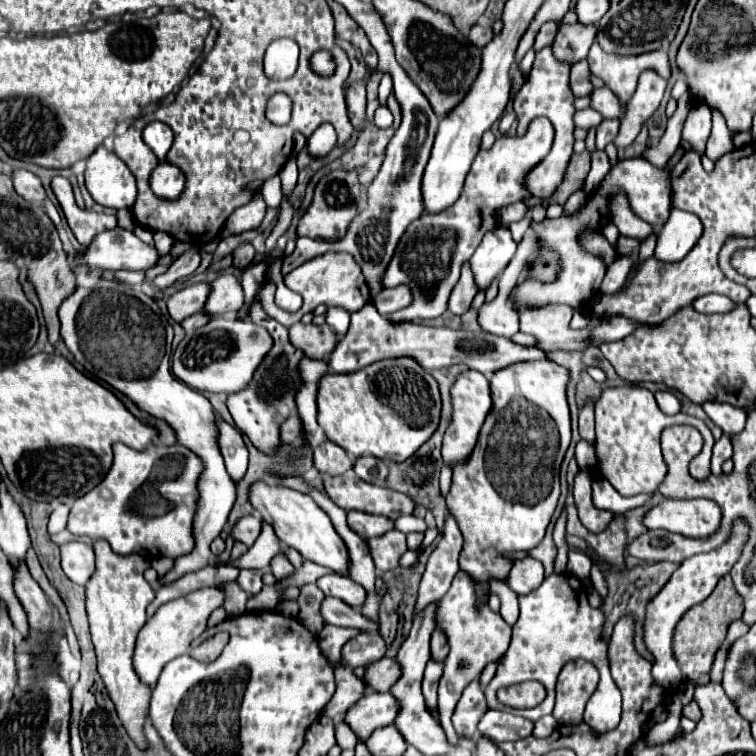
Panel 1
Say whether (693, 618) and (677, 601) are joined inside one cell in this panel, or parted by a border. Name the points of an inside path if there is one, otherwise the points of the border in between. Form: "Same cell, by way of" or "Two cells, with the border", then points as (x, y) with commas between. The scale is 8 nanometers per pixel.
Two cells, with the border (684, 682), (672, 649), (672, 637), (675, 628), (682, 615), (690, 607), (703, 602), (713, 592), (718, 581), (723, 576), (729, 575)

